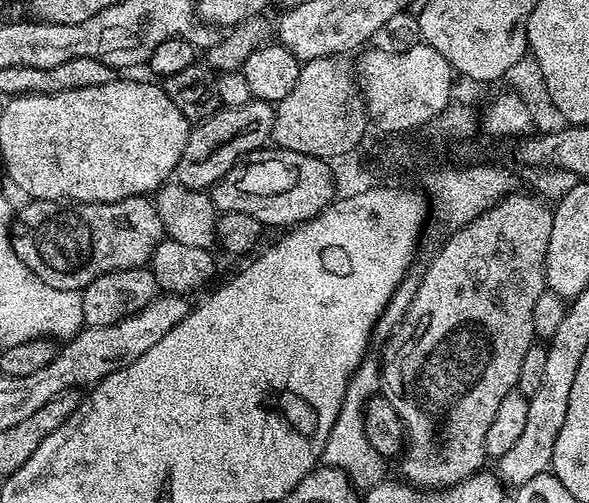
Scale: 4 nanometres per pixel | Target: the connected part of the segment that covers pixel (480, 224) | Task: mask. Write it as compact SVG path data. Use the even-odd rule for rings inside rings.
M515 191L512 195L497 201L488 212L474 218L464 229L458 230L435 249L432 257L436 257L427 261L424 277L421 278L418 294L415 295L414 302L410 305L407 319L404 319L387 337L388 345L384 348L384 354L382 353L382 367L379 369L379 383L382 385L382 394L388 399L390 406L394 406L394 410L401 418L406 418L406 455L399 463L401 462L400 472L404 475L401 477L413 485L451 486L462 482L467 476L473 476L475 472L481 471L485 467L486 430L490 428L490 422L494 420L494 414L498 412L502 398L506 398L506 394L510 394L516 388L518 370L522 370L522 358L526 358L526 350L530 350L530 346L534 342L536 333L533 326L534 302L538 302L538 294L546 291L544 255L546 246L550 246L552 208L539 195L523 196L523 194L523 191Z

